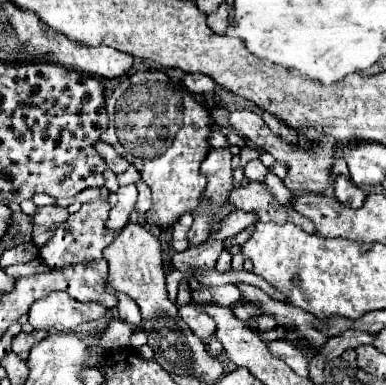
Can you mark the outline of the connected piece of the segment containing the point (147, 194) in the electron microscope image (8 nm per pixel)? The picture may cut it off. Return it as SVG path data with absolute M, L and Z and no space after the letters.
M137 182L135 186L137 186L137 190L139 190L139 200L137 200L137 204L135 204L137 222L139 222L141 226L145 226L145 224L147 224L147 222L145 222L145 212L151 208L151 190L149 190L149 186L145 186L145 182Z

